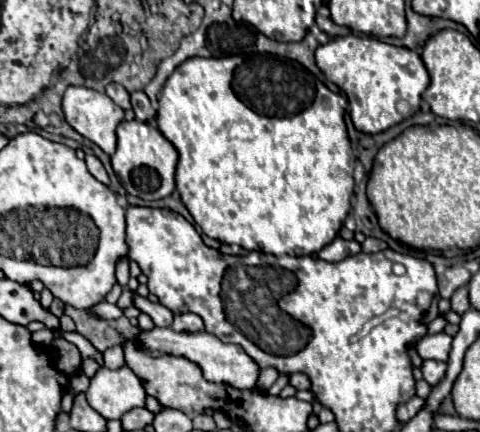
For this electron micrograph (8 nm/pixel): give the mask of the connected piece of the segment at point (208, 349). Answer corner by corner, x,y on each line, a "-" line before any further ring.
151,328
151,330
141,330
139,336
137,336
137,342
139,346
145,350
145,352
151,352
151,350
157,350
161,354
171,354
171,356
183,356
191,362
195,362
201,370
203,370
203,376
209,380
209,382
223,382
223,384
231,384
233,388
239,388
239,390
253,390
257,386
257,380
259,380
259,364
247,356
243,352
243,348
235,346
235,344
225,344
221,342
219,338
211,336
209,332
197,332
195,336
187,336
183,332
175,332
171,328

